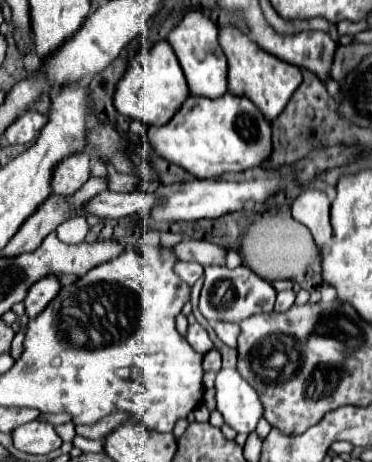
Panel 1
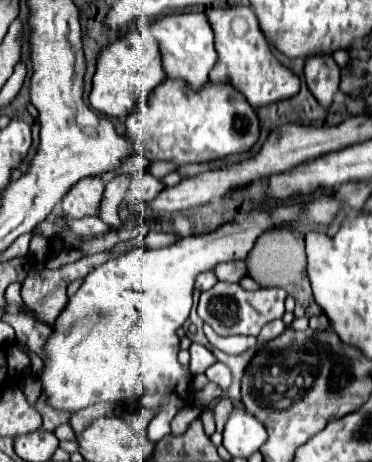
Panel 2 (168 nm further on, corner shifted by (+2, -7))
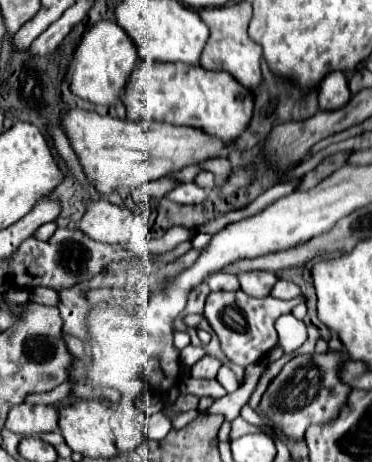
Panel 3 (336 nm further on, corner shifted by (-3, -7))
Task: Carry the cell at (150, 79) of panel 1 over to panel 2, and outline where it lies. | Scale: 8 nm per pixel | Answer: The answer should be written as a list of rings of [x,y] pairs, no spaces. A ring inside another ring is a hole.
[[[131,30],[99,50],[95,60],[95,74],[91,78],[89,104],[97,112],[111,118],[127,116],[133,112],[137,100],[147,96],[153,86],[161,84],[161,80],[165,80],[165,72],[161,68],[161,52],[157,48],[157,40],[153,40],[153,36]]]

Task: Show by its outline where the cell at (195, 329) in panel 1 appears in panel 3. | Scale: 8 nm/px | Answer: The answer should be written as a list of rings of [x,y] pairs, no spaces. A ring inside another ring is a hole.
[[[204,356],[204,358],[200,358],[192,368],[190,368],[190,374],[194,376],[194,378],[216,378],[216,372],[218,372],[218,368],[222,366],[222,362],[218,360],[218,358],[214,358],[214,356]]]

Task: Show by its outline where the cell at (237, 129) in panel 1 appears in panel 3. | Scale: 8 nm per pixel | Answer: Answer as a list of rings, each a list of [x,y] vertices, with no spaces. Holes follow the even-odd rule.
[[[142,60],[130,78],[122,102],[128,120],[158,120],[174,126],[202,128],[224,144],[234,142],[244,134],[252,120],[254,98],[248,88],[242,88],[228,72],[210,72],[190,68],[186,64],[156,64]]]

